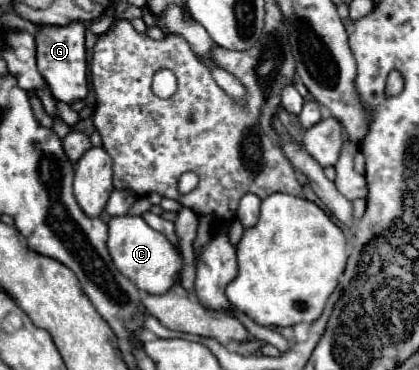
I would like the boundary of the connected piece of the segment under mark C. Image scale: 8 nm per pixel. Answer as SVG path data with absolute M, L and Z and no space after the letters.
M114 216L108 222L108 252L114 266L132 284L148 294L164 294L174 286L174 274L182 272L180 252L164 234L150 228L142 216Z

